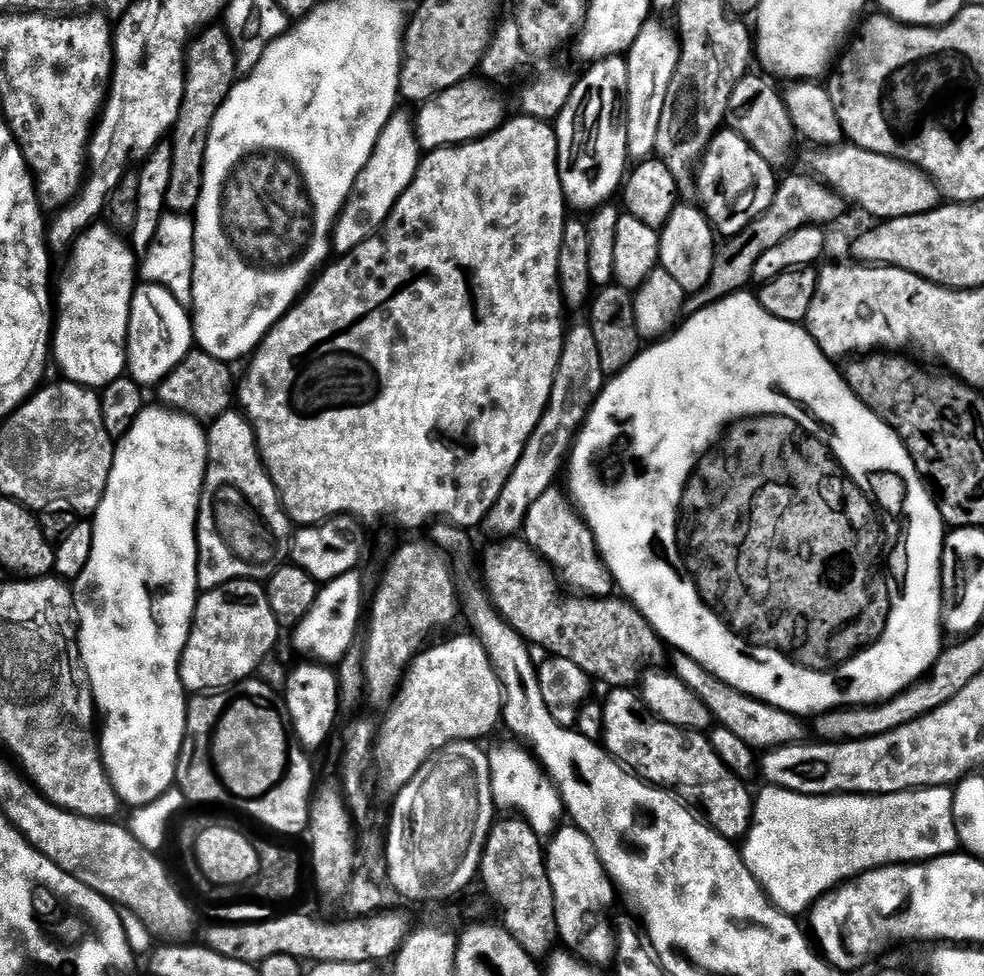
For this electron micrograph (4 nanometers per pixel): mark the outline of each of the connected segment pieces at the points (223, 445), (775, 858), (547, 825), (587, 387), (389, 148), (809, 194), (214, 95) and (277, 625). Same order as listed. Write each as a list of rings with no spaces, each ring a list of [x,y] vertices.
[[[235,414],[220,416],[211,421],[208,432],[208,473],[204,479],[204,491],[209,498],[214,498],[214,492],[218,488],[228,488],[230,486],[228,482],[236,482],[254,500],[258,500],[256,504],[268,516],[268,522],[276,528],[276,532],[284,536],[286,540],[292,540],[294,521],[284,508],[283,502],[280,501],[280,491],[276,488],[276,481],[264,463],[260,445],[256,439],[256,429],[250,426],[243,415],[240,416]]]
[[[764,786],[754,796],[752,825],[742,841],[742,855],[775,908],[800,918],[820,897],[874,868],[953,855],[961,847],[953,793],[945,786],[885,796],[807,796]]]
[[[496,748],[488,752],[488,761],[492,767],[492,793],[496,799],[496,807],[500,810],[510,808],[520,811],[517,813],[528,820],[536,832],[548,836],[559,827],[558,820],[564,814],[563,800],[539,761],[529,751],[522,750]]]
[[[591,323],[578,324],[573,329],[571,327],[565,335],[563,354],[559,360],[548,409],[528,440],[520,464],[508,479],[498,504],[490,513],[493,519],[498,518],[498,528],[504,533],[502,535],[517,535],[524,527],[530,506],[555,485],[555,478],[559,470],[561,473],[563,469],[576,433],[592,409],[593,402],[600,396],[605,383],[606,375],[602,370],[598,343]]]
[[[394,114],[382,130],[378,142],[372,151],[370,162],[358,174],[356,185],[336,220],[332,229],[332,246],[337,253],[353,252],[362,242],[376,235],[394,210],[398,198],[414,182],[416,171],[422,159],[422,149],[416,137],[416,125],[413,117]]]
[[[803,175],[788,176],[785,180],[783,177],[777,183],[774,202],[770,202],[768,209],[758,218],[754,218],[754,222],[750,222],[750,226],[746,226],[738,234],[727,237],[717,247],[710,282],[706,282],[706,286],[702,286],[702,290],[691,293],[685,299],[685,317],[692,316],[698,310],[706,310],[706,306],[717,304],[722,298],[747,289],[753,283],[752,271],[758,258],[762,258],[762,254],[766,254],[766,250],[778,246],[778,242],[782,242],[787,236],[794,234],[794,230],[802,230],[809,226],[829,226],[828,224],[834,223],[843,214],[844,208],[846,209],[846,201],[841,196],[837,196],[827,184],[811,175]]]
[[[209,26],[203,29],[186,48],[184,105],[180,107],[180,120],[174,129],[176,144],[174,143],[172,154],[173,177],[180,178],[183,172],[201,167],[201,149],[208,143],[212,117],[218,114],[218,110],[224,104],[225,98],[231,94],[232,85],[237,79],[238,48],[231,35],[220,26]]]
[[[232,580],[221,588],[207,589],[196,603],[192,633],[180,659],[180,677],[189,694],[211,694],[239,686],[257,675],[256,667],[271,654],[280,640],[282,625],[270,606],[267,587],[258,580]]]

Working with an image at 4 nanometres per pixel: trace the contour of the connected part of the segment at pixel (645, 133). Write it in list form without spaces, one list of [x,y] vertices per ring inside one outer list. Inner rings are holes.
[[[649,20],[626,54],[630,74],[627,148],[631,161],[649,159],[656,151],[658,134],[667,115],[677,66],[680,65],[681,47],[679,37],[674,32],[672,34],[670,29]]]

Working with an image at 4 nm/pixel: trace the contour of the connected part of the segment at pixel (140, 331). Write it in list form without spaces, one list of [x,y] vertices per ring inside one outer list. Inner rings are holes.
[[[141,283],[132,299],[132,321],[128,327],[127,375],[141,386],[159,385],[194,348],[194,320],[189,309],[161,284]]]

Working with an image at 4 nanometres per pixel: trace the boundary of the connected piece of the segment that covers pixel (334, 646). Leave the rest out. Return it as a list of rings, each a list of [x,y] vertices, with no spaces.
[[[359,571],[347,572],[338,578],[327,581],[320,589],[320,597],[310,614],[300,624],[295,625],[294,632],[301,640],[300,648],[309,652],[309,657],[320,662],[339,662],[351,648],[351,644],[358,638],[362,621],[366,616],[366,596],[364,600],[364,580]]]

